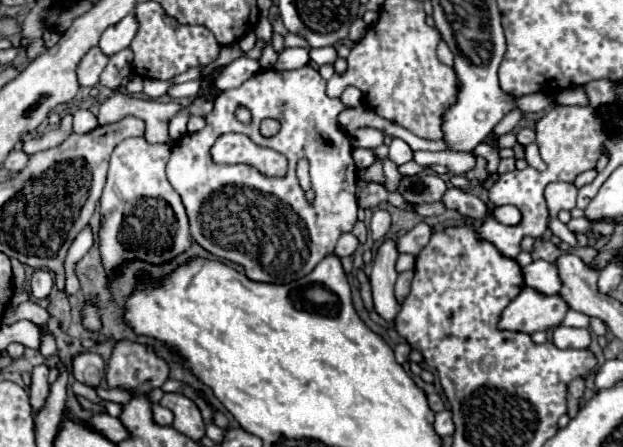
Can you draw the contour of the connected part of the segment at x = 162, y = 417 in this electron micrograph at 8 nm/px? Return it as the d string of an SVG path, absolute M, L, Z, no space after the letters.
M153 404L153 418L155 418L157 424L169 426L173 422L173 412L167 410L167 408L163 408L161 404Z

